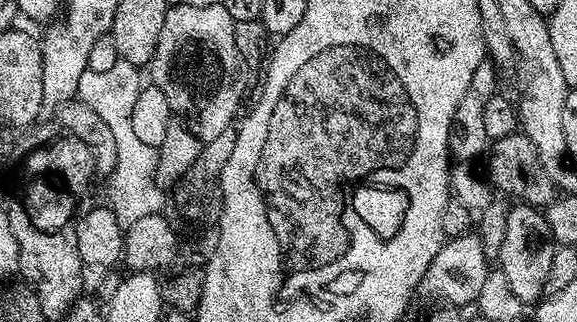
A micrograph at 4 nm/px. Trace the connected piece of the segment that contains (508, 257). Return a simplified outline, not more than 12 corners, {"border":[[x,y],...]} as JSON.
{"border":[[508,208],[497,264],[517,299],[535,303],[557,242],[546,212]]}

